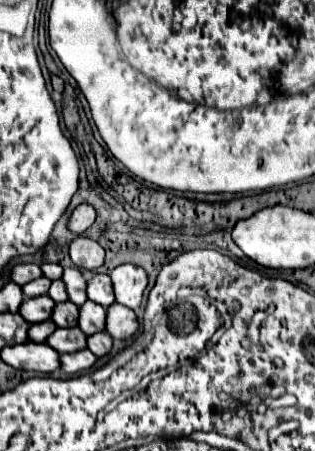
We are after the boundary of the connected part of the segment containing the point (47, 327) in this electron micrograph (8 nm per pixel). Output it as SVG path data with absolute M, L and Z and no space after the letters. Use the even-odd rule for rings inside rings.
M43 321L43 323L35 323L29 329L29 339L35 343L45 343L47 337L57 329L57 325L53 321Z

